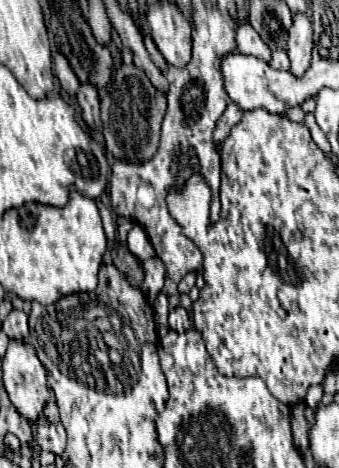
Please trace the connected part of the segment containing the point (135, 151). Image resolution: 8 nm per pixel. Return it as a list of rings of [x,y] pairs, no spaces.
[[[121,65],[115,71],[109,93],[101,97],[101,121],[105,149],[121,161],[143,163],[149,161],[159,149],[159,129],[167,109],[165,95],[159,93],[147,75],[135,65]]]

